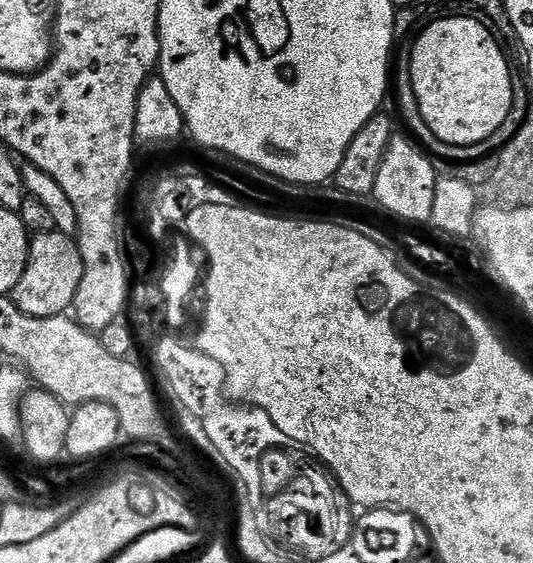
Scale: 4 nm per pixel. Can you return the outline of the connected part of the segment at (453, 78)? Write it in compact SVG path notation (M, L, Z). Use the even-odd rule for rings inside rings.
M440 18L430 23L417 36L412 46L412 62L407 63L408 75L412 77L410 92L422 112L422 120L447 146L470 146L486 140L500 129L511 110L514 81L508 58L499 40L476 18Z

